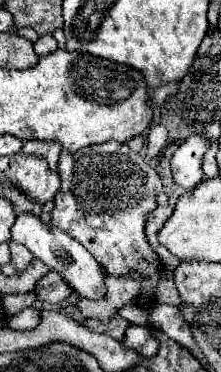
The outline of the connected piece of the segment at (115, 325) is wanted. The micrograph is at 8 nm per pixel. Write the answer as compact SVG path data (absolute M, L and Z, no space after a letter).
M116 314L114 318L110 318L108 322L90 318L90 320L86 320L84 324L86 324L90 330L100 332L100 334L108 334L108 336L112 336L112 338L116 338L116 340L124 340L124 332L132 326L128 320L124 320L124 318L118 316L118 314Z

